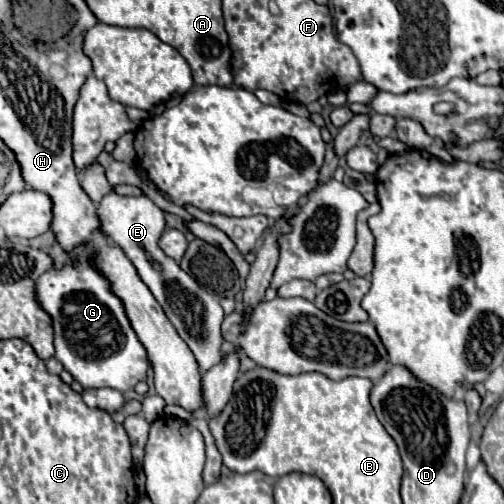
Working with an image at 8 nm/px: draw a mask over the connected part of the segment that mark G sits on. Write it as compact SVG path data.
M85 254L75 258L75 266L65 266L61 270L51 268L37 280L37 300L53 318L55 328L55 358L63 364L63 368L83 386L83 388L115 388L119 392L133 390L139 380L145 380L149 360L143 344L137 340L123 304L109 290L109 282L93 268L93 254Z

